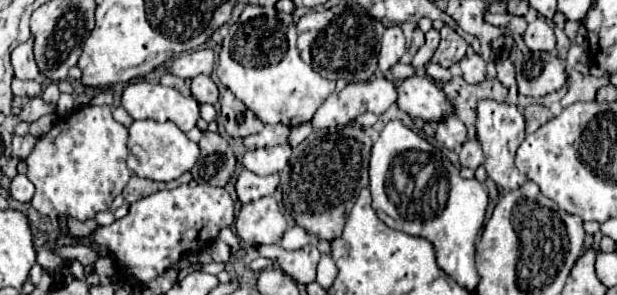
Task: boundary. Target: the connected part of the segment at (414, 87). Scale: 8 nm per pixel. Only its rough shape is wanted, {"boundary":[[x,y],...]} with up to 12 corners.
{"boundary":[[427,75],[401,81],[399,109],[411,119],[443,121],[455,111]]}

